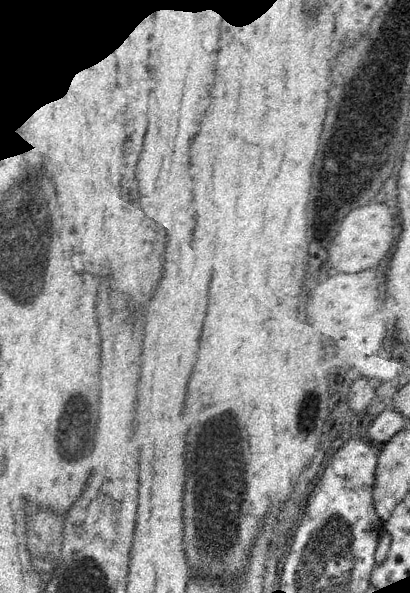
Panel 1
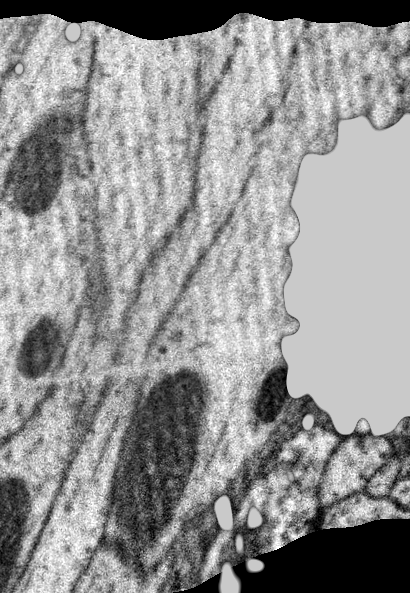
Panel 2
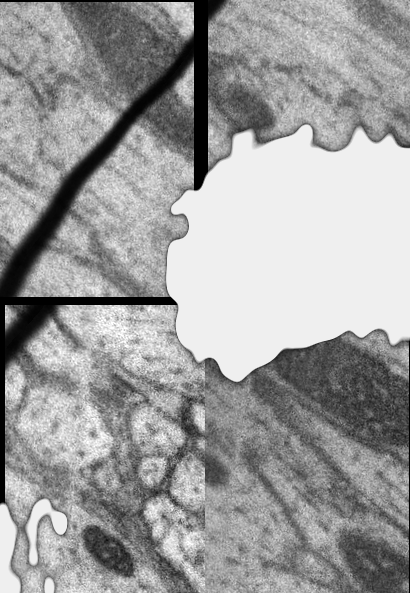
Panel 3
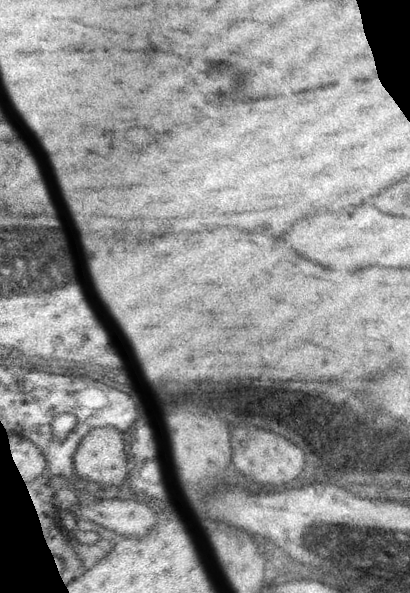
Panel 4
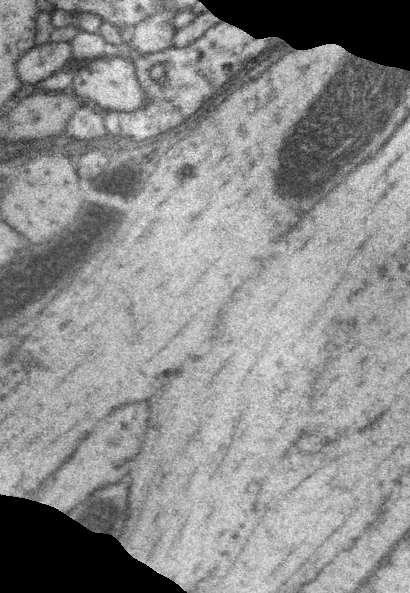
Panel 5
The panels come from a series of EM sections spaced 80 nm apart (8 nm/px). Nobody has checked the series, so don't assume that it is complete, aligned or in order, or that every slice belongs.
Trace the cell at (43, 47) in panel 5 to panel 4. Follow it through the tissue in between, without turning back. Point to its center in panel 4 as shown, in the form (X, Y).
(127, 518)

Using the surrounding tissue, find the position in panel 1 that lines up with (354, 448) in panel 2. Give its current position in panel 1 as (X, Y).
(402, 445)

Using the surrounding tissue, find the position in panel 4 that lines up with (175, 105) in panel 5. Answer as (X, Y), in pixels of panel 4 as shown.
(76, 399)

